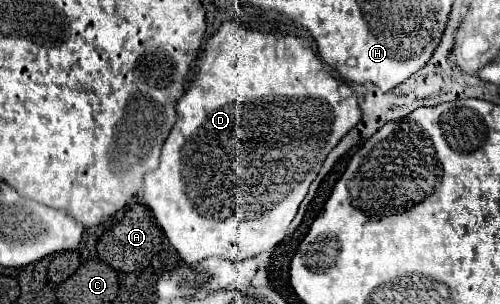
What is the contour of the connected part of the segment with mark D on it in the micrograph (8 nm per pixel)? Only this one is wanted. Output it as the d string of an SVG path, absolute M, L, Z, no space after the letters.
M223 23L223 27L207 41L203 55L199 57L197 73L191 81L191 87L177 101L177 107L179 107L177 121L171 129L171 135L167 137L167 141L163 145L159 167L145 175L143 203L153 211L155 219L161 225L161 229L165 231L169 243L177 249L177 253L181 255L181 259L185 263L197 263L197 261L203 261L209 257L221 257L221 259L241 263L241 261L255 257L263 251L273 251L285 239L287 227L291 225L291 221L299 209L299 203L307 195L307 189L309 189L311 181L317 177L325 157L341 141L341 137L351 127L355 127L357 121L361 119L361 109L357 105L355 91L343 79L335 79L323 67L319 57L309 47L305 47L301 37L297 37L297 35L285 37L285 49L277 49L275 43L277 43L275 35L259 33L259 31L243 31L233 23L231 25Z

